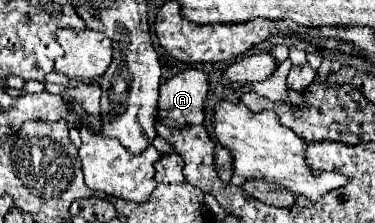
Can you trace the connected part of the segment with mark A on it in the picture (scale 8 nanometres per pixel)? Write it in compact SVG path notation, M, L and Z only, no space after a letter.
M185 69L161 85L159 117L175 123L201 125L209 81L201 69Z

